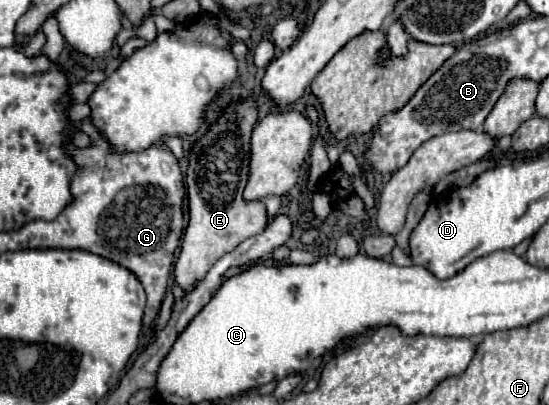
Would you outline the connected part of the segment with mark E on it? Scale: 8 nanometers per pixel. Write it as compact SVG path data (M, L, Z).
M254 100L230 104L218 122L194 144L190 152L186 172L190 222L174 266L174 284L184 292L194 288L194 284L206 276L216 260L220 260L226 252L232 252L238 244L242 244L242 240L262 232L268 224L264 202L244 202L242 198L242 190L248 180L250 136L256 118L258 112Z

